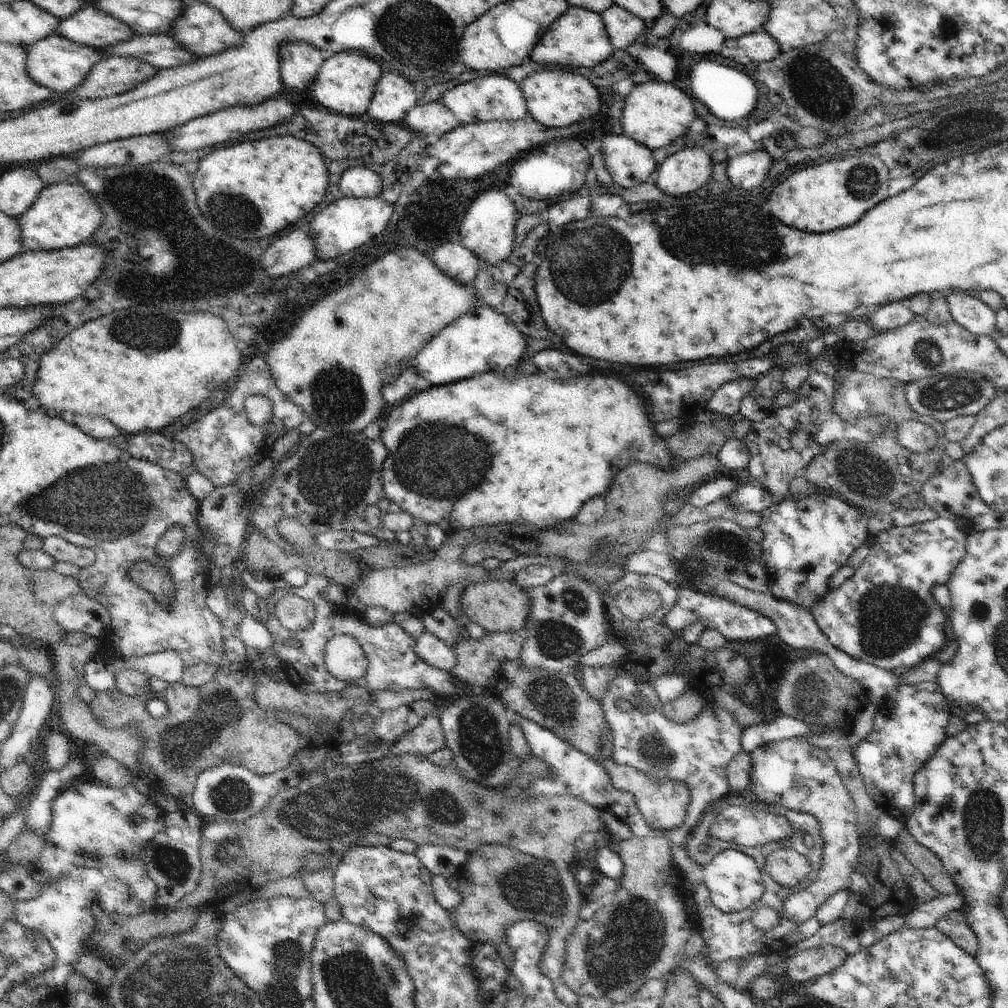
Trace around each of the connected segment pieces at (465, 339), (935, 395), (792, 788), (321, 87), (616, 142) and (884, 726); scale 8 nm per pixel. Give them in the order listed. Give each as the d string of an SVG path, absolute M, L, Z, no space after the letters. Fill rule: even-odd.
M480 304L462 317L456 318L442 332L438 333L419 353L415 360L414 368L420 373L421 385L431 387L443 385L457 380L464 380L471 376L488 371L496 371L502 374L508 366L518 366L522 360L522 354L526 350L524 335L516 328L516 325L502 312L494 310L488 305Z
M966 371L952 374L934 375L908 383L905 386L905 397L908 404L920 414L925 414L945 423L957 416L976 416L986 408L998 395L997 388L984 375Z
M804 736L768 742L751 753L753 762L748 793L758 805L780 805L815 816L823 838L823 857L816 881L790 895L784 902L785 915L804 923L816 914L818 906L838 890L848 889L850 876L859 862L860 838L857 833L858 809L842 782L836 763Z
M344 51L330 54L315 76L308 92L308 100L323 110L351 117L366 114L371 98L374 96L376 83L383 75L380 66L362 52Z
M606 135L601 151L607 173L622 188L632 188L653 178L657 167L654 152L626 135Z
M937 682L900 685L890 689L882 702L875 707L877 711L873 720L872 732L854 747L853 753L871 799L888 815L904 822L914 808L914 775L930 757L934 756L940 745L948 738L946 727L951 712L946 702L946 695Z

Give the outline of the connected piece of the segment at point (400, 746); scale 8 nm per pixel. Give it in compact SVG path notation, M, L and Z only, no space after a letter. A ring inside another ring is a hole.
M439 717L425 718L416 728L392 744L387 756L406 753L428 756L445 746L445 734Z

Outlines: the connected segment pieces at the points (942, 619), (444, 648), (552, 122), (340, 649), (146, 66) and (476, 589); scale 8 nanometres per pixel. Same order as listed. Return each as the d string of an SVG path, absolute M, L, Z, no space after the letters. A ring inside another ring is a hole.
M933 516L932 520L907 527L892 526L868 539L870 553L842 586L828 591L811 609L812 616L829 641L856 660L881 669L912 668L930 659L950 634L948 611L934 598L933 588L946 585L965 557L967 532L955 520Z
M423 630L415 639L414 652L426 664L442 671L449 671L456 664L455 652L435 634Z
M550 67L531 74L521 83L529 113L548 128L566 128L582 121L592 121L600 112L600 94L596 87L574 70Z
M335 636L324 649L326 668L338 680L354 683L365 675L369 660L354 637Z
M110 57L102 59L92 68L84 84L72 91L81 99L106 98L124 94L136 88L136 82L142 84L154 74L158 74L160 67L150 64L136 57Z
M484 580L472 582L464 589L461 610L465 623L477 623L486 631L522 633L530 616L532 603L527 590L514 581Z

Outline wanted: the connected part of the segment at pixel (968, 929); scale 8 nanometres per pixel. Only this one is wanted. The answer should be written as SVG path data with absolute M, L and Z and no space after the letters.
M961 909L953 910L943 916L937 923L936 928L949 936L960 948L963 948L972 956L977 956L977 934L967 921L967 916Z

